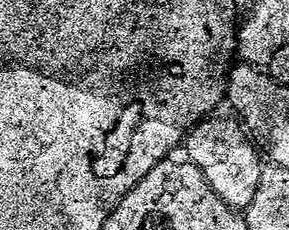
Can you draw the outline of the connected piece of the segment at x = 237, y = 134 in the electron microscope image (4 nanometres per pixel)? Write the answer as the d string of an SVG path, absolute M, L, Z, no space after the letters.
M219 116L204 117L187 130L185 157L201 170L209 187L213 187L213 191L217 191L217 195L225 199L229 208L243 211L253 203L253 197L257 195L257 183L261 183L264 162L246 128L234 116Z

